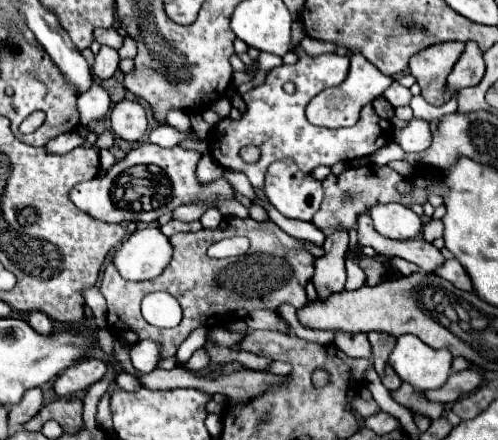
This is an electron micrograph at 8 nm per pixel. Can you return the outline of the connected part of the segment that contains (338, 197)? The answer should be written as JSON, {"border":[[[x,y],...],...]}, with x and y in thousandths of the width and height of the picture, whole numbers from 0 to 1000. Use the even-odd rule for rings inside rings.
{"border":[[[721,380],[721,384],[697,384],[685,398],[661,398],[649,411],[653,430],[653,452],[645,461],[645,475],[633,484],[629,507],[661,534],[661,525],[673,525],[677,516],[697,516],[705,520],[717,507],[721,484],[737,484],[741,470],[765,466],[765,461],[805,461],[805,466],[825,466],[825,461],[849,461],[857,457],[857,434],[829,425],[829,443],[801,443],[793,420],[801,411],[813,411],[797,389],[785,380]]]}

